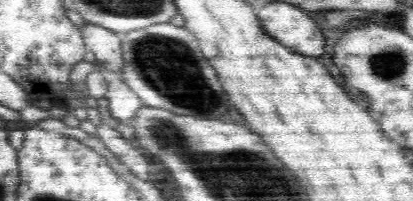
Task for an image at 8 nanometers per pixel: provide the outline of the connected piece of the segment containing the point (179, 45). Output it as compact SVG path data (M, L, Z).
M168 23L149 25L141 30L123 33L121 38L123 68L119 72L122 81L146 106L167 109L176 115L202 115L204 119L222 119L230 109L230 99L224 95L224 89L216 77L216 71L204 58L198 39L185 27Z

